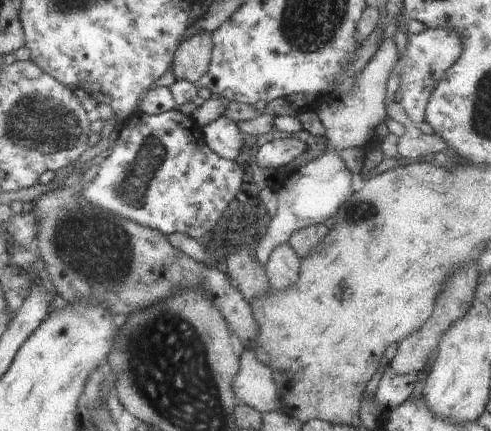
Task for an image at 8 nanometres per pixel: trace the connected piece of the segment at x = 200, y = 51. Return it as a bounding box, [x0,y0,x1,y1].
[172,30,214,84]

